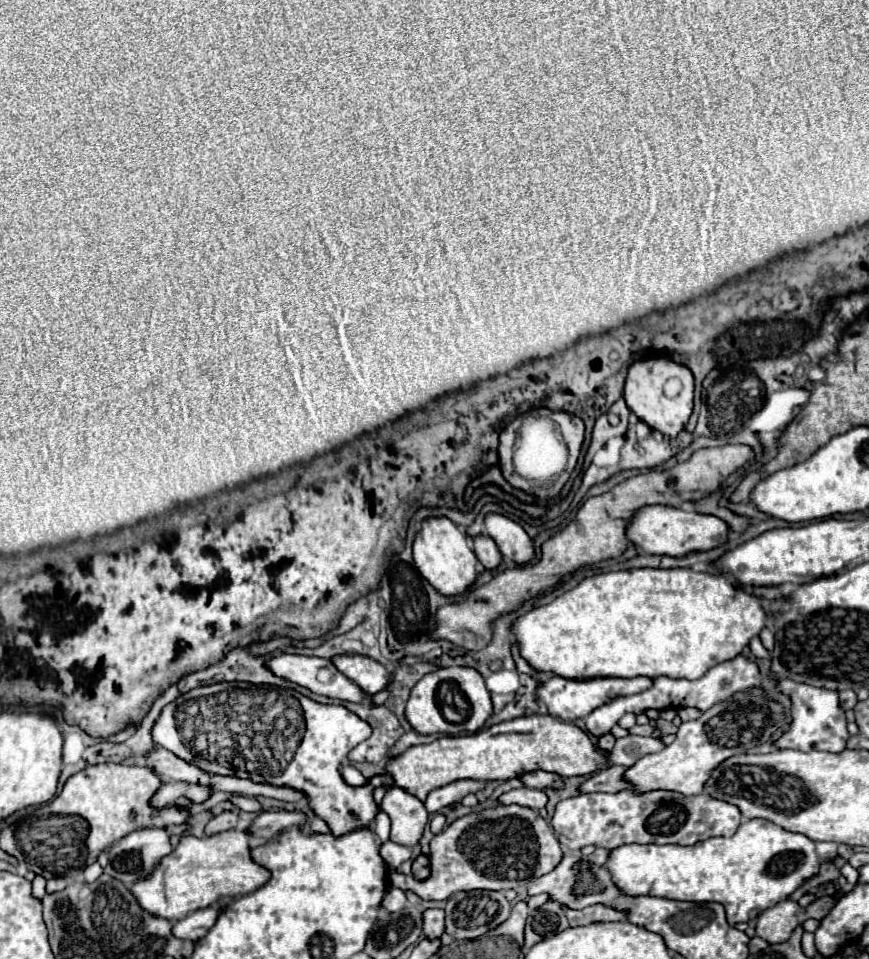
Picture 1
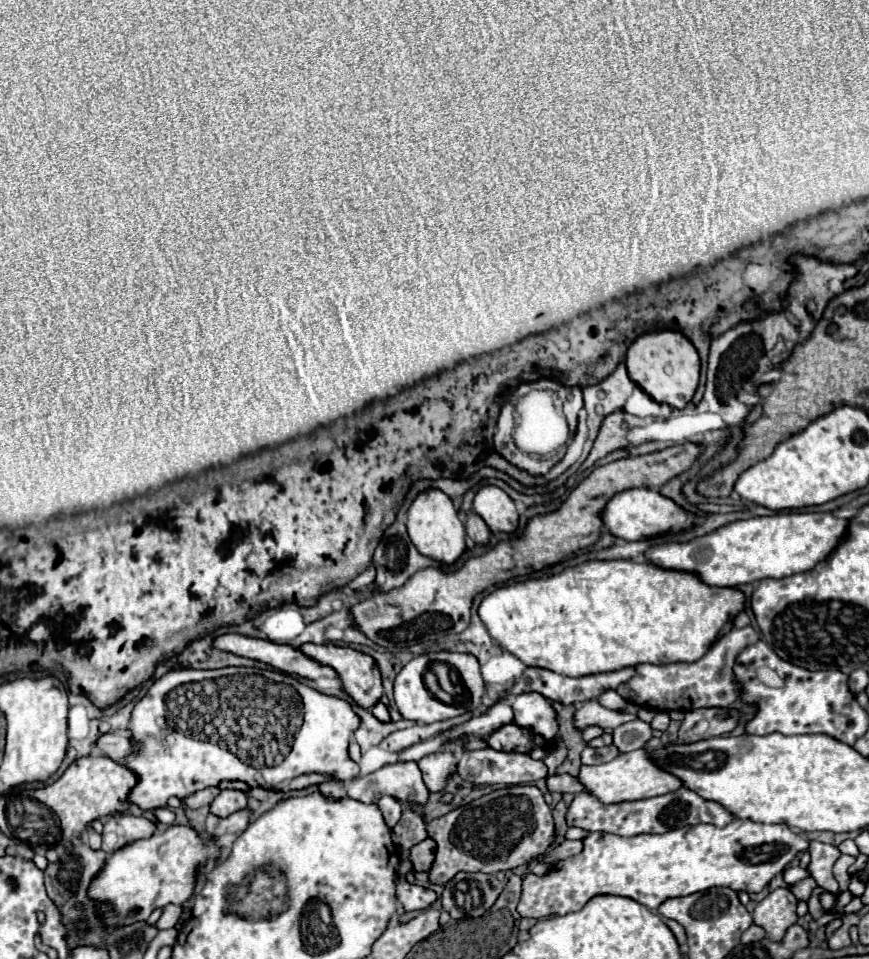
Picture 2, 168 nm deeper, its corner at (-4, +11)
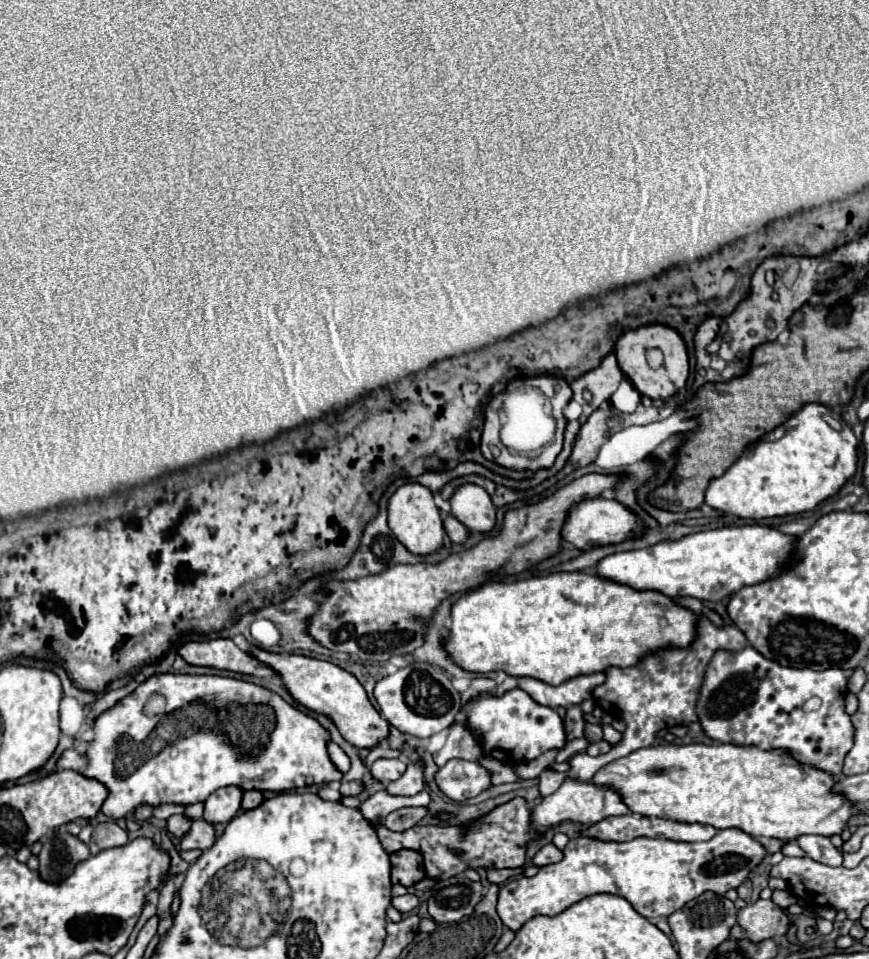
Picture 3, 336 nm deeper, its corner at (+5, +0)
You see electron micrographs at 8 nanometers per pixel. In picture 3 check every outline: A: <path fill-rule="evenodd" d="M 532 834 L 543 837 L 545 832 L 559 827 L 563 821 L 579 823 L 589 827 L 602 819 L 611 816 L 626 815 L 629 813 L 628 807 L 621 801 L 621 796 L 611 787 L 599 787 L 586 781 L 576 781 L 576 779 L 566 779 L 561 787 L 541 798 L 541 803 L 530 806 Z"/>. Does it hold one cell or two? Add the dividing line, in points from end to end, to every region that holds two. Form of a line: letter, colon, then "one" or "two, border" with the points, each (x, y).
A: one

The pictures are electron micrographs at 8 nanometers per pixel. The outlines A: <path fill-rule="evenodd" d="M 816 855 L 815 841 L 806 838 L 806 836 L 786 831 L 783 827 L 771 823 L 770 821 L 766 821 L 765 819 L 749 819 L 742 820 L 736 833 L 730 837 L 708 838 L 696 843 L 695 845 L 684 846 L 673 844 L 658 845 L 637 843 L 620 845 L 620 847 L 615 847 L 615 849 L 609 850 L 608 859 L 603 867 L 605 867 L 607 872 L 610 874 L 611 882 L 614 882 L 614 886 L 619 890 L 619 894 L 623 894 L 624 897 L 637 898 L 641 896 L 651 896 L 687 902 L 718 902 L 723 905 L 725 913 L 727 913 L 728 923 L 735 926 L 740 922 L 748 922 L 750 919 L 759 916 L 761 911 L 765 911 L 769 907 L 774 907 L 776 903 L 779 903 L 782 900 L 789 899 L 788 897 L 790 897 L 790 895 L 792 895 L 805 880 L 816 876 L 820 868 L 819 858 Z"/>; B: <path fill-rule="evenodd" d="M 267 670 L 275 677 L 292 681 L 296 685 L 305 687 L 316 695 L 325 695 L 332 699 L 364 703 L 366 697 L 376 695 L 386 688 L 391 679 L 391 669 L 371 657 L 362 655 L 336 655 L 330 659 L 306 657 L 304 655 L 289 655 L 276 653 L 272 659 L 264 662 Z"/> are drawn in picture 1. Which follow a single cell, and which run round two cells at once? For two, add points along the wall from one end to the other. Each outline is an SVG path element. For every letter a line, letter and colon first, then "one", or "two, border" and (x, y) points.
A: one
B: two, border (330, 659), (348, 678), (366, 696)

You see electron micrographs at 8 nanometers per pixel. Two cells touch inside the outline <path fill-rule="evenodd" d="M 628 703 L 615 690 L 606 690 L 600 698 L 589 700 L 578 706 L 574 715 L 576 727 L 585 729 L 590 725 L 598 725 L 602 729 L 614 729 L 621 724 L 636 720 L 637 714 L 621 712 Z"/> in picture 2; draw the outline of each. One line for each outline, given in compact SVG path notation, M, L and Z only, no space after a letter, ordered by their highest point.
M606 690L600 698L597 699L603 707L608 710L622 711L628 705L629 702L618 694L615 690Z
M594 699L578 706L576 715L574 715L574 721L576 727L581 729L585 729L590 725L598 725L602 729L614 729L621 724L636 720L638 718L636 715L621 711L613 712L613 710L608 710L598 703L597 699Z

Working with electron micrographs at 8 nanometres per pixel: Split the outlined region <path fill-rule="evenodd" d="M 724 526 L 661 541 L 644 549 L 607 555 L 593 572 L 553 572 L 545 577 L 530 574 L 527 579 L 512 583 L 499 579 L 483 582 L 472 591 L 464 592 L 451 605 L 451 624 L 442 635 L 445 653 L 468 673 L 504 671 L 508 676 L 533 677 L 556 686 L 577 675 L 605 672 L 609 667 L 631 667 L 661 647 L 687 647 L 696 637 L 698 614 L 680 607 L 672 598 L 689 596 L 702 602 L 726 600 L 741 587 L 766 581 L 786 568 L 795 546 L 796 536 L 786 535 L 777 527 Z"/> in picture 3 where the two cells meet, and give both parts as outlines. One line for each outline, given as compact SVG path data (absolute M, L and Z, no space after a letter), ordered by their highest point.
M760 524L724 526L661 541L644 549L607 555L597 563L593 573L637 591L651 590L669 598L689 596L702 602L718 602L730 598L741 587L766 581L788 566L796 536Z
M591 571L553 572L545 575L545 577L536 577L530 574L527 579L512 581L512 583L505 583L499 579L490 579L472 591L464 592L464 595L451 605L450 613L451 624L448 626L448 630L444 632L444 635L442 635L442 644L449 659L463 671L480 674L489 673L490 671L504 671L508 676L533 677L533 679L540 679L540 681L554 686L565 682L567 679L577 677L577 675L605 672L605 669L609 667L631 667L637 664L641 657L661 647L687 647L696 637L698 616L694 611L680 607L680 605L673 602L672 598L658 593L658 591L637 591L632 589L632 587L620 585L619 583L614 583L614 581L608 581L608 579L601 579L601 577L597 577L596 573Z

